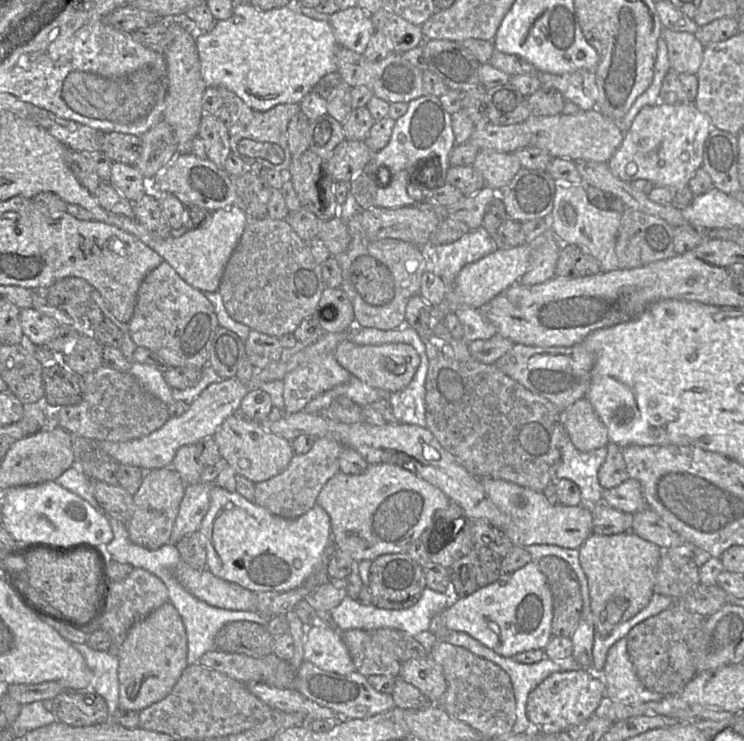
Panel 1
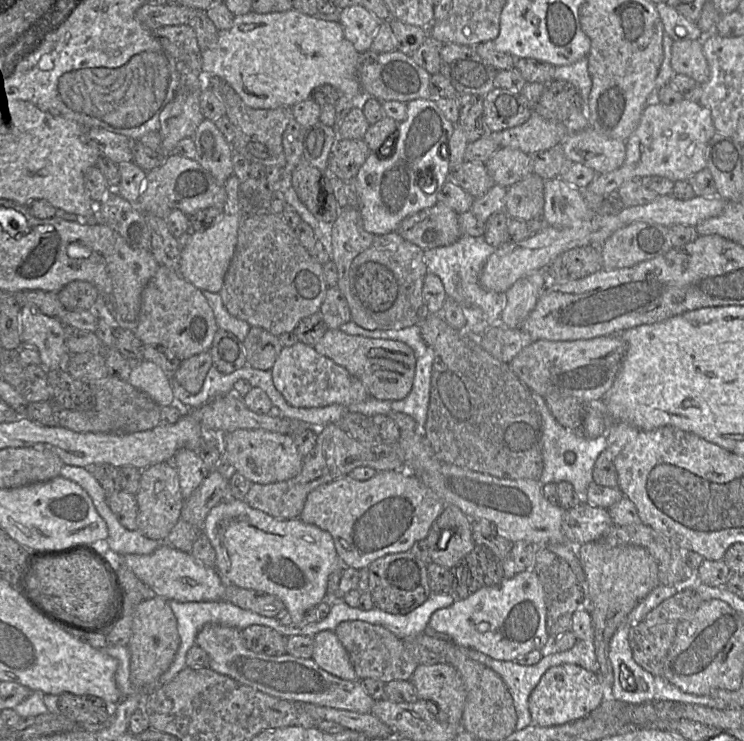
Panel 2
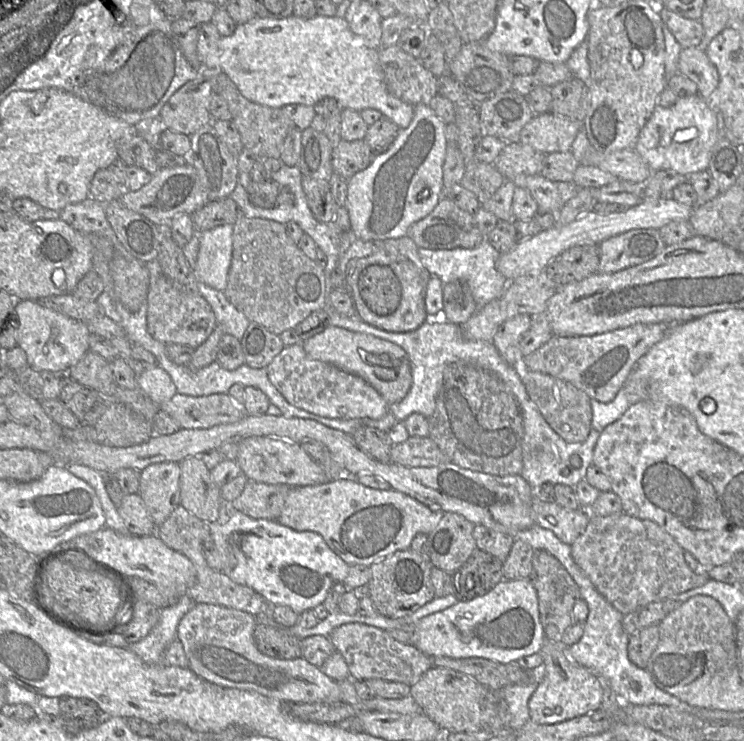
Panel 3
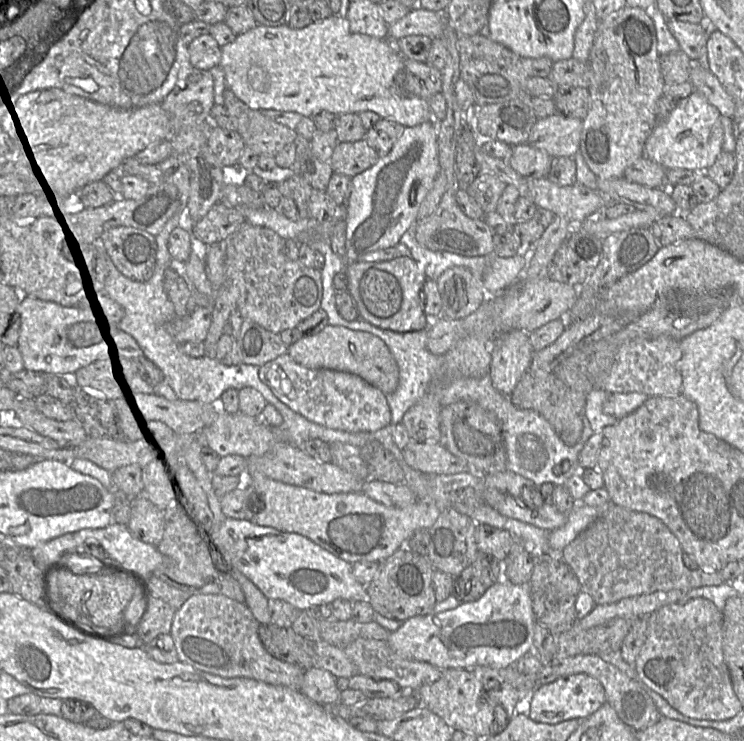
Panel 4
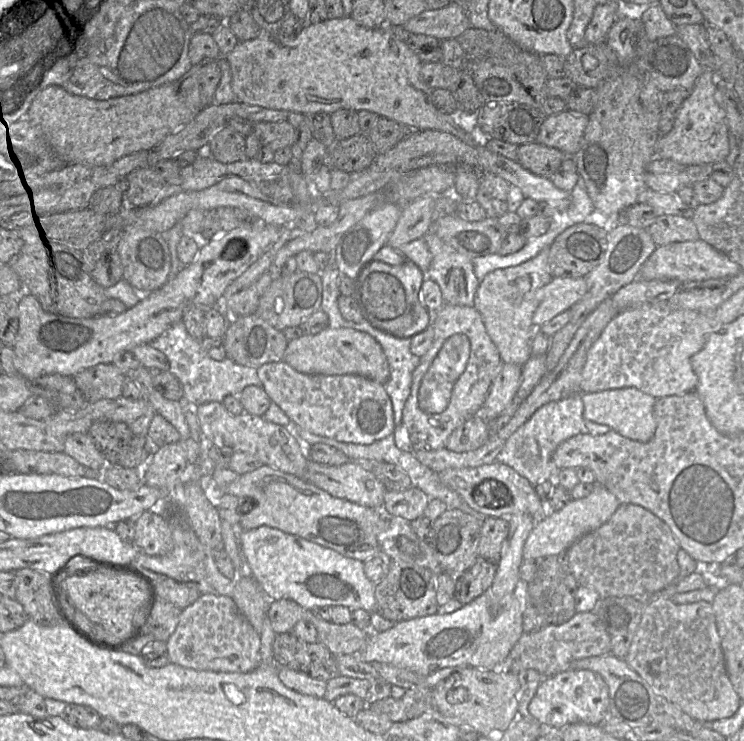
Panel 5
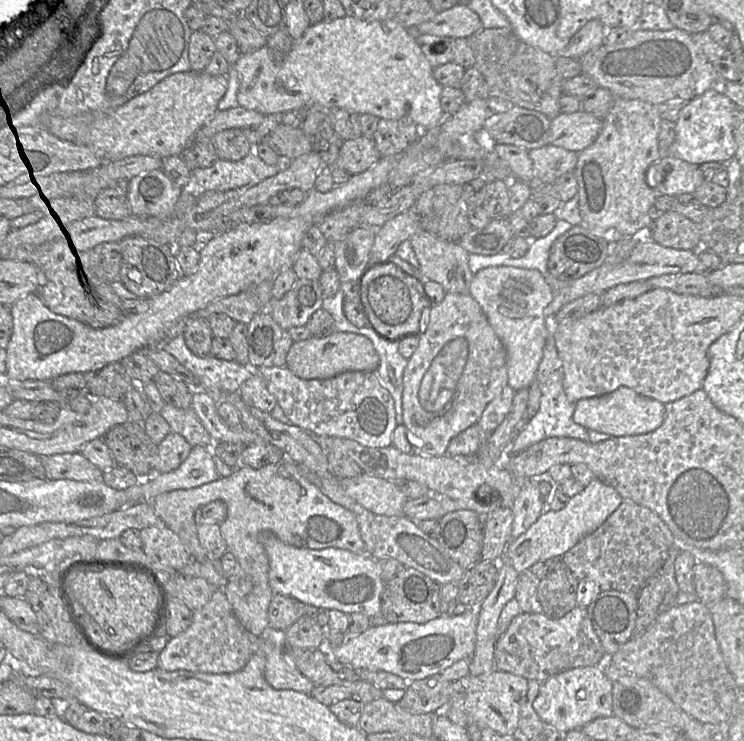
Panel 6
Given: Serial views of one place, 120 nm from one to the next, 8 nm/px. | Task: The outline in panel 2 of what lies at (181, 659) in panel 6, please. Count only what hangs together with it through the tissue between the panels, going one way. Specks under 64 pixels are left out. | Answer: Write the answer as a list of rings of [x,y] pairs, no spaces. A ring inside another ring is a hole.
[[[206,624],[198,632],[195,645],[208,654],[210,669],[276,698],[360,714],[370,713],[375,702],[365,691],[361,680],[348,681],[338,678],[322,669],[312,658],[289,654],[268,656],[251,651],[245,646],[241,630],[237,628]]]

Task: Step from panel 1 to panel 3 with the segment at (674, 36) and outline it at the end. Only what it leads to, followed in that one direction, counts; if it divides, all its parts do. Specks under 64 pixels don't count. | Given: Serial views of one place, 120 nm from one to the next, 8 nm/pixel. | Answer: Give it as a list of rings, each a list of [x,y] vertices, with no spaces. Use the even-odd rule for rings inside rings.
[[[700,46],[681,49],[678,73],[695,82],[698,94],[706,100],[712,97],[719,85],[718,71]]]

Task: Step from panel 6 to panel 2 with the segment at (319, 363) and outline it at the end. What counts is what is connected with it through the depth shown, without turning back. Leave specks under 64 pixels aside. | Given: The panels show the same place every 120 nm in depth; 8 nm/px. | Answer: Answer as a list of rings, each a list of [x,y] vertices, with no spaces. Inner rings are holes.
[[[328,329],[314,349],[347,369],[363,383],[369,396],[378,400],[402,400],[412,390],[416,358],[413,349],[404,342],[366,338],[346,334],[340,329]]]

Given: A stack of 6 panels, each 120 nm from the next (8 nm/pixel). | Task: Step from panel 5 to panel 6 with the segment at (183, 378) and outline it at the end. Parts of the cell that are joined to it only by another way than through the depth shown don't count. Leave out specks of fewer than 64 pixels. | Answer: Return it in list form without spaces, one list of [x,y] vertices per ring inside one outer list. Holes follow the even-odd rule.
[[[183,335],[165,341],[161,348],[173,356],[208,388],[225,393],[239,391],[244,381],[253,375],[254,370],[236,361],[217,359],[212,355],[198,356],[186,346]]]

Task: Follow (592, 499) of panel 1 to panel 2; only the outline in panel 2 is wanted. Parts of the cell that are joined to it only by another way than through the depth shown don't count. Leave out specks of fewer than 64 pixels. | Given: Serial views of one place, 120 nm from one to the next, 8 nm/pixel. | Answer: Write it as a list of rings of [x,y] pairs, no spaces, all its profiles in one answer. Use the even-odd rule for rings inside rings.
[[[531,391],[531,395],[541,416],[543,471],[538,481],[541,485],[548,483],[554,483],[557,485],[560,482],[568,482],[580,496],[580,503],[585,502],[583,497],[586,494],[588,486],[593,482],[592,472],[595,461],[600,453],[607,447],[606,434],[598,436],[597,438],[589,439],[583,436],[579,431],[564,428],[551,414],[544,398],[533,391]],[[567,452],[575,454],[575,460],[573,463],[566,462],[565,454]]]

